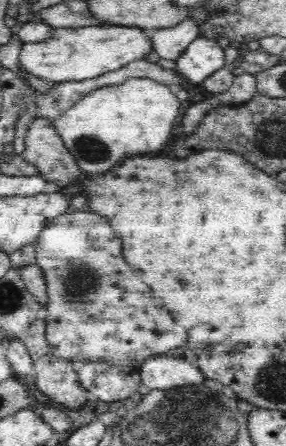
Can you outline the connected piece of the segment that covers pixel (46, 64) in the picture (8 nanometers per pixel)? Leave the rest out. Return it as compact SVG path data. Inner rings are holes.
M106 24L82 28L54 28L52 36L48 40L23 43L19 52L19 66L22 70L28 71L30 75L36 75L52 84L60 84L102 76L107 72L118 70L134 60L145 59L152 51L151 37L146 36L140 27Z

